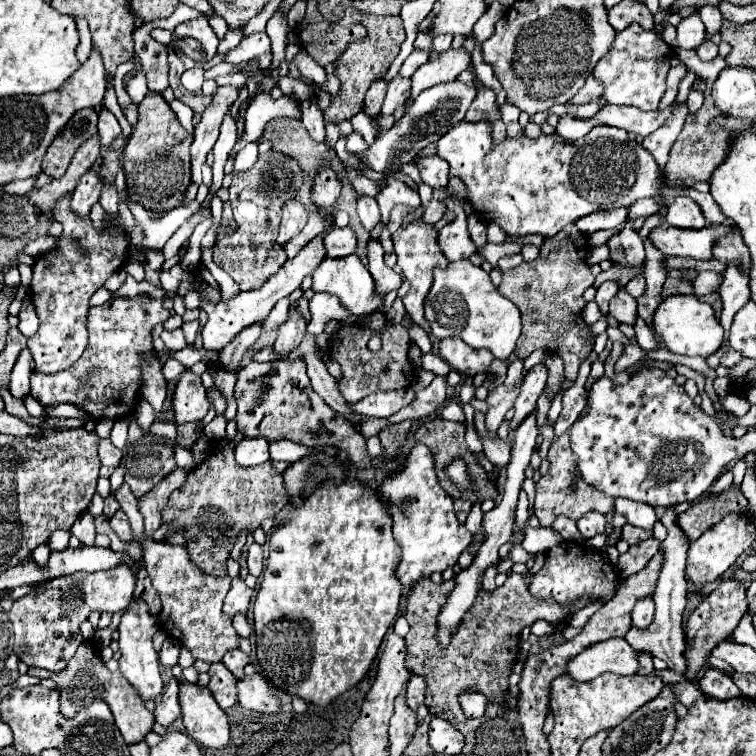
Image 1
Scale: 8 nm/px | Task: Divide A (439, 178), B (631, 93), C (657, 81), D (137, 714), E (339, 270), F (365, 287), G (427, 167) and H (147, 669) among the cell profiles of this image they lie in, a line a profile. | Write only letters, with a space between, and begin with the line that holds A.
A G
B C
D
E F
H

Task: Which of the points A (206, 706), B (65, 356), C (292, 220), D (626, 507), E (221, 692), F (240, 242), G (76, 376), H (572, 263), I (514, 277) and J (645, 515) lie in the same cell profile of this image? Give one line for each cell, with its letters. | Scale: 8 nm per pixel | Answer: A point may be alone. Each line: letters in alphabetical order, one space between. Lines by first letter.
A
B
C
D J
E
F
G
H I

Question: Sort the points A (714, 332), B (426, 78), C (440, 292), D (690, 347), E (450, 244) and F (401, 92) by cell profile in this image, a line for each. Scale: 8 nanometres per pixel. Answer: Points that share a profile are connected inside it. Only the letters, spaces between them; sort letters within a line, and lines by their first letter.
A D
B
C
E
F

